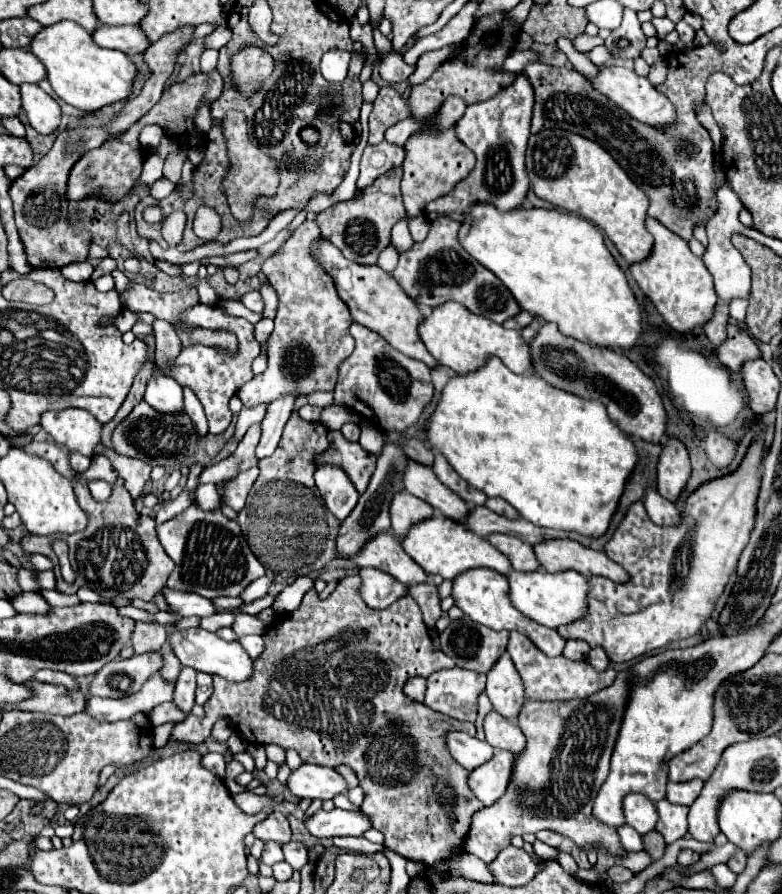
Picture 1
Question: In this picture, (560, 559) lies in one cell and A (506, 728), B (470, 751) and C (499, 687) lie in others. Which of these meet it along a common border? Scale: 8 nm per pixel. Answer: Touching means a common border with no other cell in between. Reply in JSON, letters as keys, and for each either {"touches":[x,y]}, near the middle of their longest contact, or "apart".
{"A":"apart","B":"apart","C":"apart"}

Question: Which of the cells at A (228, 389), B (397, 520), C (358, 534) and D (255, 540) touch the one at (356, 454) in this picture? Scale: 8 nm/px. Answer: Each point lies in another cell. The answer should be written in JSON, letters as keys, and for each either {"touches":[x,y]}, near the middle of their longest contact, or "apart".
{"A":"apart","B":"apart","C":{"touches":[372,475]},"D":{"touches":[328,448]}}

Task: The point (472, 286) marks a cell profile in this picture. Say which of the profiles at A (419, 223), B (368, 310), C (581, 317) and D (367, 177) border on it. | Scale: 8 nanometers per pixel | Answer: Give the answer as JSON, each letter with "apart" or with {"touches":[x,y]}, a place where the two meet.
{"A":{"touches":[427,233]},"B":{"touches":[402,289]},"C":{"touches":[486,268]},"D":"apart"}

